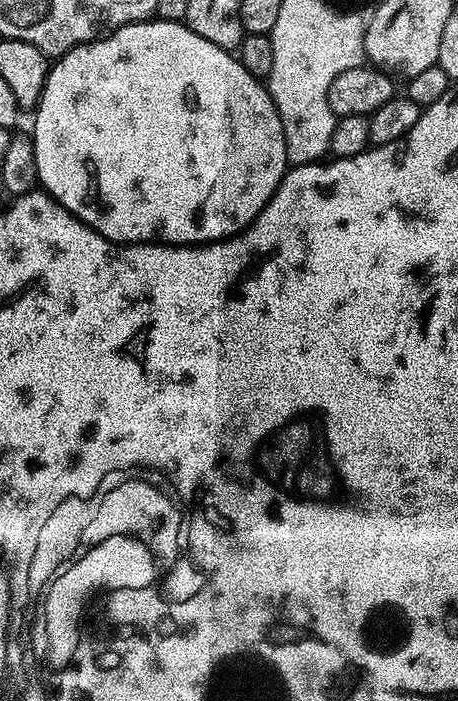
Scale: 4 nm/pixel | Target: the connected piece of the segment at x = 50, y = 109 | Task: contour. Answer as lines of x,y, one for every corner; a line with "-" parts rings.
149,18
139,24
127,24
90,44
78,44
64,53
49,67
34,115
36,125
30,131
30,139
34,146
39,187
53,196
63,208
70,210
72,216
89,224
98,234
113,240
115,244
159,242
195,246
226,240
251,224
290,167
280,115
267,87
248,73
229,49
214,46
214,42
206,42
206,38
194,34
194,30
190,30
187,24
174,20

